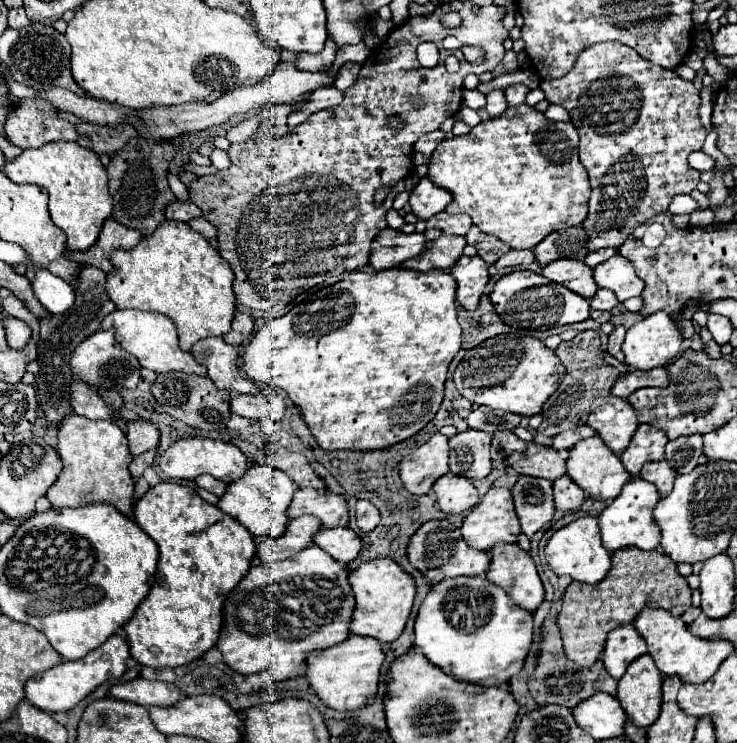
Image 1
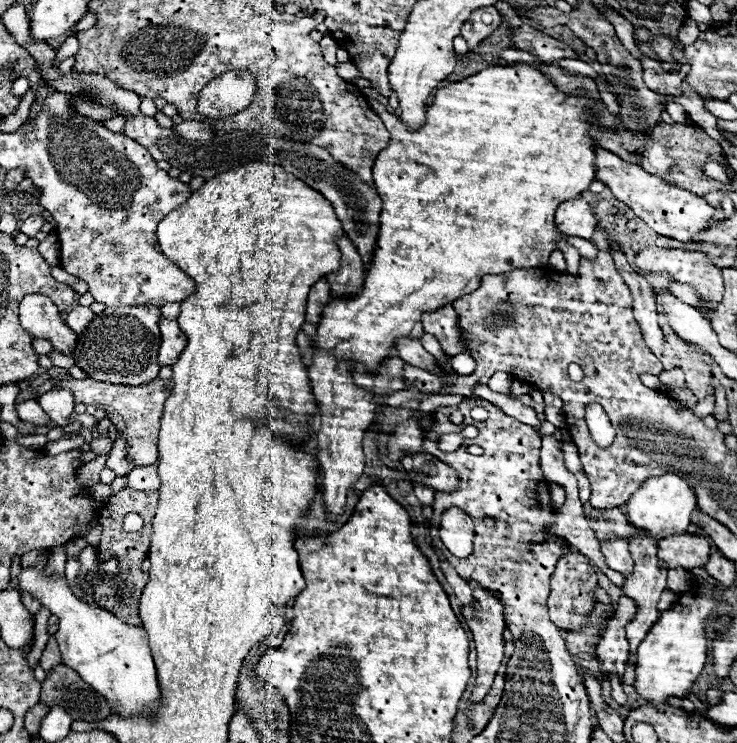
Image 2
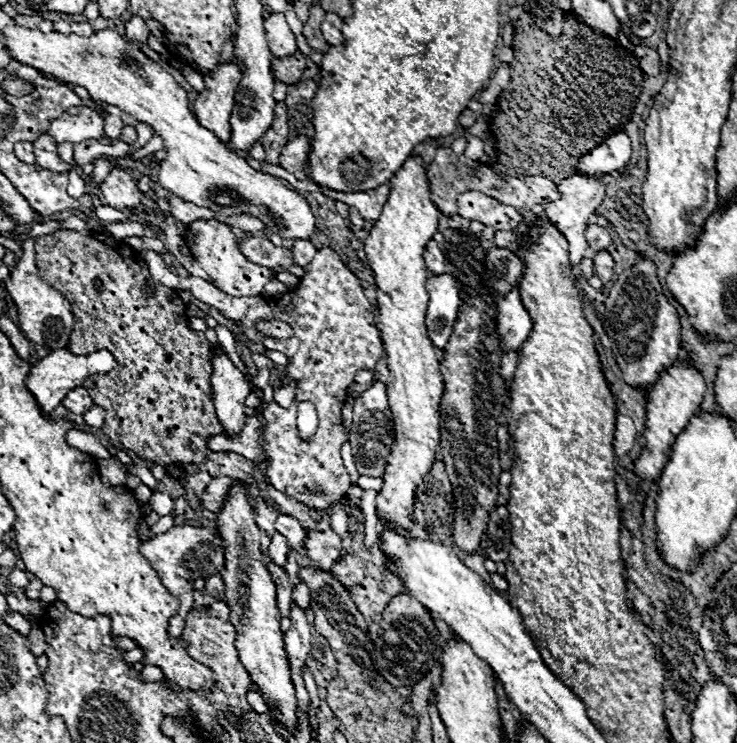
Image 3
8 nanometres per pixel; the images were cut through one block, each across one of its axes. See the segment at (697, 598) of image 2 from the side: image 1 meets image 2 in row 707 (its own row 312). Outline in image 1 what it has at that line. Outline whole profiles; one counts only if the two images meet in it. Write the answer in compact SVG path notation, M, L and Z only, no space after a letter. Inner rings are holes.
M654 312L626 332L622 352L626 354L626 364L650 370L670 364L678 356L680 344L682 332L678 322L666 312Z

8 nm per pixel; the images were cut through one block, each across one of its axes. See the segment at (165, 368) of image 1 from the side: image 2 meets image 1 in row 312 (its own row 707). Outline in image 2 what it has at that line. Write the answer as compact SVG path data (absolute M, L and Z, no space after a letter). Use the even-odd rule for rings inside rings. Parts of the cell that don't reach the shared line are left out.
M22 568L20 592L30 592L60 618L56 642L62 652L62 664L74 668L86 684L100 692L118 716L154 716L154 704L158 704L158 676L152 662L150 648L146 644L146 632L138 626L130 626L118 620L112 612L90 606L78 600L64 576L48 578L36 568Z

